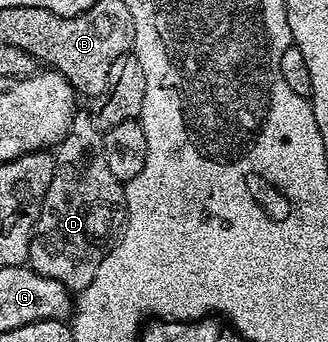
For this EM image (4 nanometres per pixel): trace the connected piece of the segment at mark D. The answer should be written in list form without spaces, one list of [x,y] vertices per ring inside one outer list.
[[[80,109],[73,114],[70,129],[54,154],[54,177],[50,177],[50,189],[46,189],[36,230],[32,233],[28,263],[42,277],[50,277],[66,285],[69,291],[79,293],[94,281],[98,265],[102,265],[124,229],[124,184],[110,173],[104,132],[94,125],[87,110]]]

